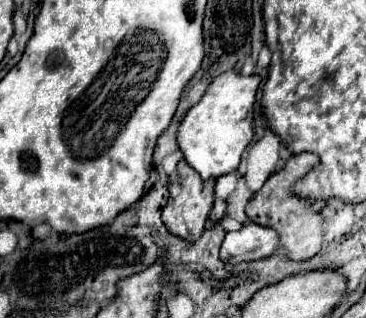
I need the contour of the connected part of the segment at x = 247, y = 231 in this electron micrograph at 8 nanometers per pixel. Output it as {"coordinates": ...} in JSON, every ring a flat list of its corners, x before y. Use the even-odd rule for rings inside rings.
{"coordinates":[[246,223,240,231,228,233,222,249,220,259,226,263,240,263,240,261,254,261,264,259,280,249,280,235,264,225]]}

